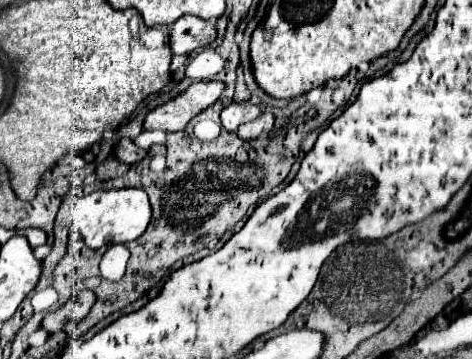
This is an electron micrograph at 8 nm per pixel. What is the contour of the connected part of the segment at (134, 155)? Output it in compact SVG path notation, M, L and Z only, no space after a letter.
M120 138L114 148L112 148L112 154L116 160L124 162L124 164L136 164L140 162L144 156L146 156L148 150L140 150L130 138Z

